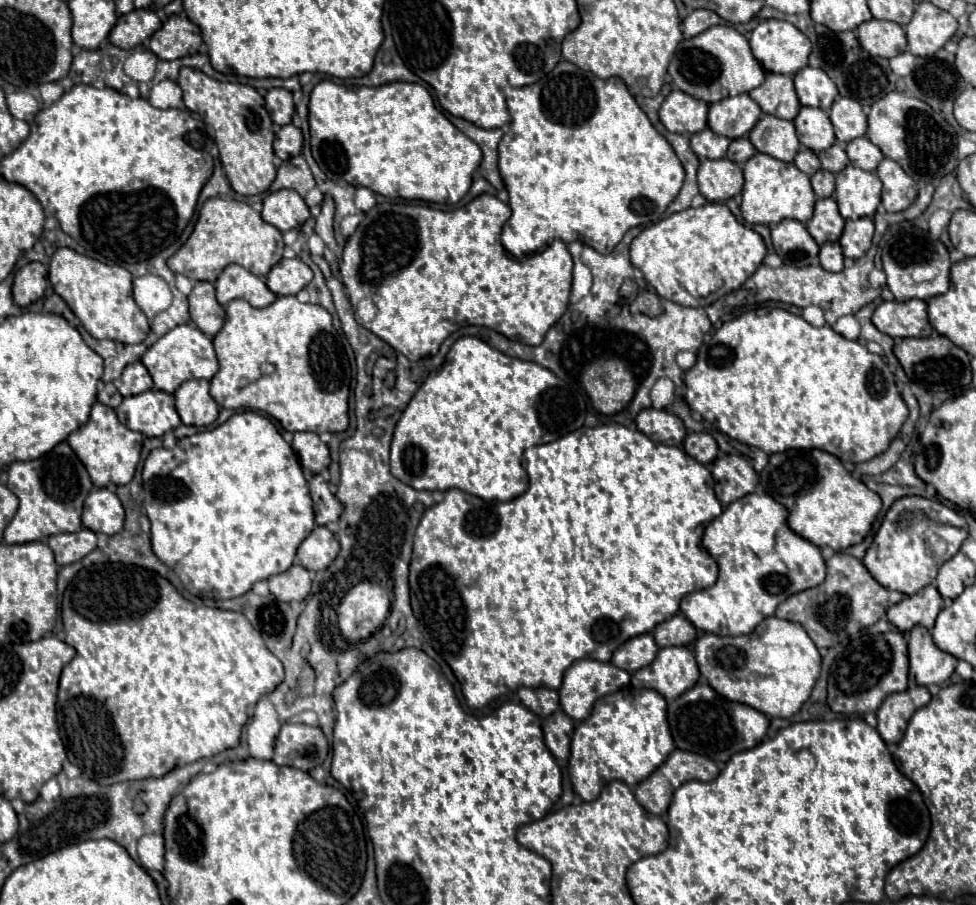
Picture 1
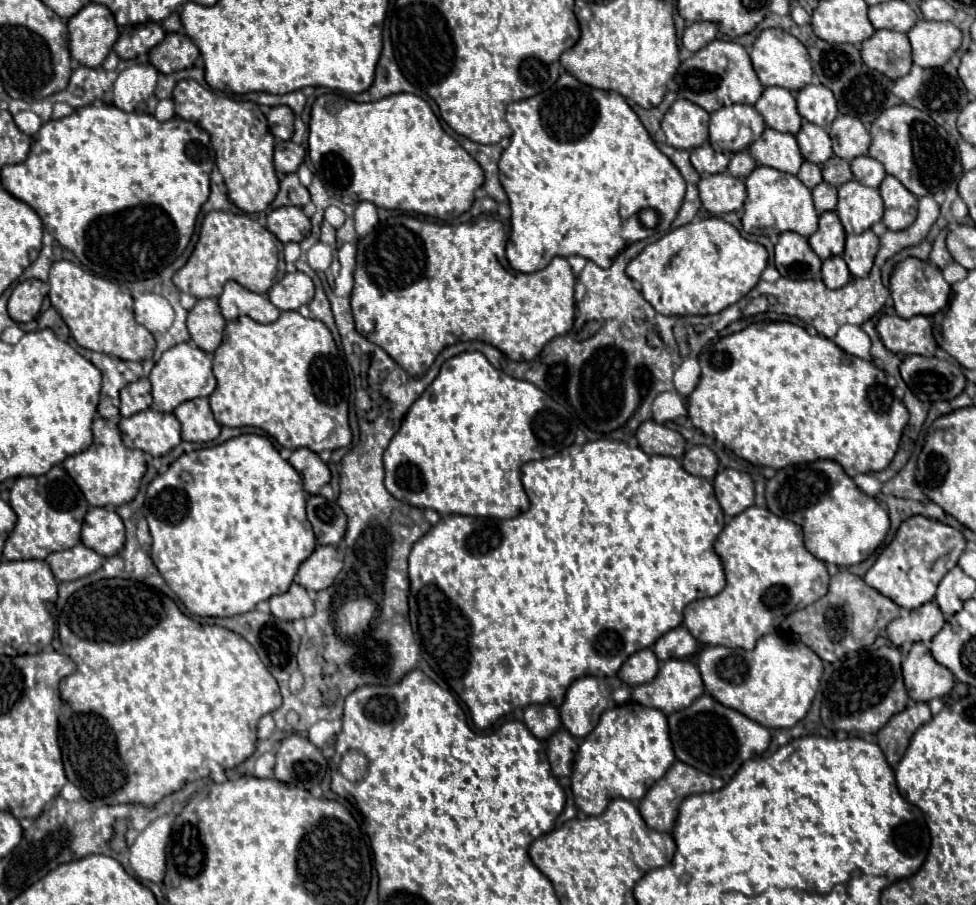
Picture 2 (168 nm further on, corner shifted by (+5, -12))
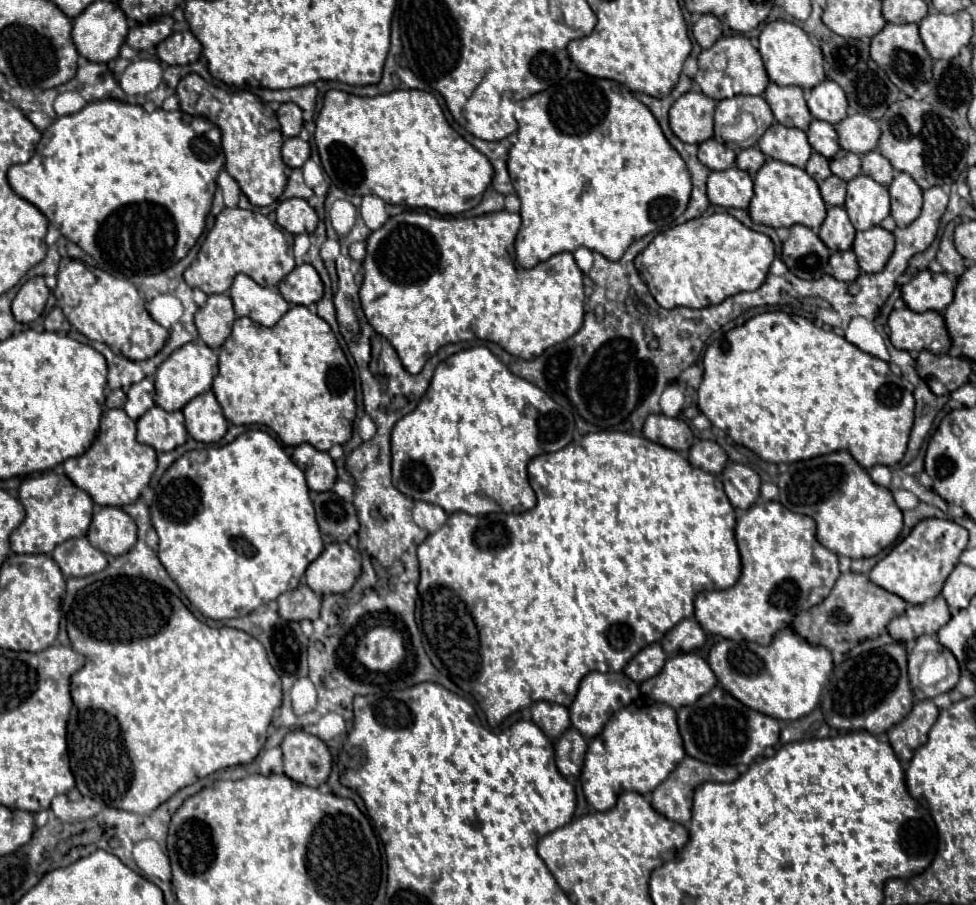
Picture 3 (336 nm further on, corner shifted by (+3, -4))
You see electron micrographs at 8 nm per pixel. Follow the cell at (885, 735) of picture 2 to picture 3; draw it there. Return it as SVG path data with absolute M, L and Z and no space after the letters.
M932 700L916 702L912 712L888 730L888 740L904 766L908 766L908 762L912 760L914 750L926 744L928 732L932 724L938 720L938 712L940 710Z

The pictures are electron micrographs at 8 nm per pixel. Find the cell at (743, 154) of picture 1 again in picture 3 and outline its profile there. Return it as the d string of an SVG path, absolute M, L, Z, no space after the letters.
M754 146L754 148L740 150L740 152L738 152L736 166L738 166L738 168L742 168L744 172L750 172L750 176L754 176L754 174L762 168L764 160L766 160L766 156L762 154L762 150Z

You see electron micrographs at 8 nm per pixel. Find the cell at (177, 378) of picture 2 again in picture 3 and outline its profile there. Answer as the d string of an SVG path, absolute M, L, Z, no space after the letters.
M190 342L172 352L172 356L156 372L156 404L168 412L182 410L192 398L206 394L218 374L218 354L205 343Z

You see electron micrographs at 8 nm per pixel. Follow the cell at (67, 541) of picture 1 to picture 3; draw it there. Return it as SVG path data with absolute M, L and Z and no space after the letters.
M74 538L56 546L52 558L66 578L88 576L104 570L108 564L106 556L98 548L94 548L88 538Z

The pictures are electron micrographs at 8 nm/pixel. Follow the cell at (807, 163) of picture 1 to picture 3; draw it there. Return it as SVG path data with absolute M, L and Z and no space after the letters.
M812 152L810 160L808 160L808 164L806 164L806 172L808 172L816 182L822 182L822 180L826 180L826 178L832 174L828 164L830 164L828 158L824 158L824 156L818 154L818 152Z

